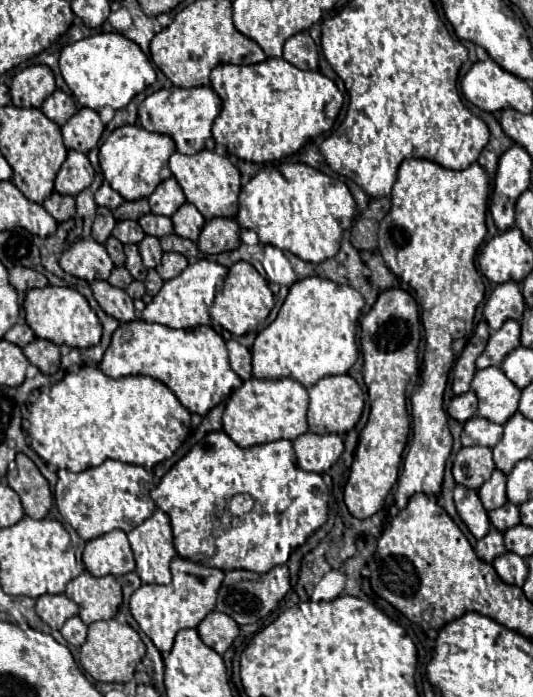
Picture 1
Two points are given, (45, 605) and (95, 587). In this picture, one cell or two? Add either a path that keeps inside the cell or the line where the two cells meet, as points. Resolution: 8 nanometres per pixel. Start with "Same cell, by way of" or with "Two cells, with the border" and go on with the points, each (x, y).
Two cells, with the border (64, 593), (70, 600), (73, 600), (79, 606), (79, 615)

